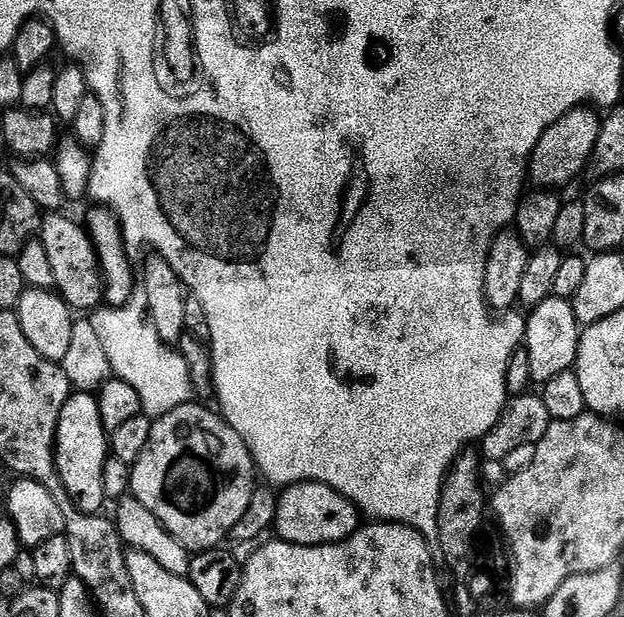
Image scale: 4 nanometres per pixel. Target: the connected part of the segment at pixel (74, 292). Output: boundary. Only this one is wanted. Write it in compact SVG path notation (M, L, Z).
M50 212L42 219L40 241L44 244L44 252L48 252L48 260L52 263L52 276L54 277L54 290L62 295L63 300L75 312L93 312L104 302L104 279L102 267L98 264L98 253L94 250L94 239L90 237L87 227L70 218L65 218L65 213Z

